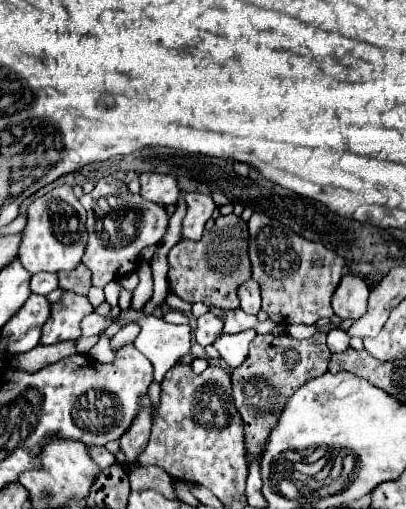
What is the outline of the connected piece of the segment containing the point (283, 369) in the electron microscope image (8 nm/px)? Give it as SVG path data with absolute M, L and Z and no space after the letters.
M315 332L307 340L295 340L289 334L285 336L255 336L249 344L249 356L237 370L231 372L233 378L233 400L245 422L245 450L247 462L251 456L263 456L263 448L271 428L275 428L279 420L279 412L283 412L283 404L295 394L295 388L301 388L307 380L323 376L327 372L327 364L331 352L325 344L325 332Z

